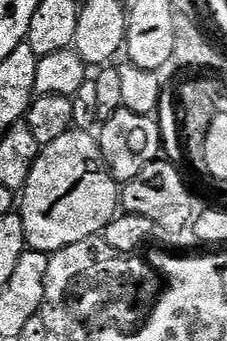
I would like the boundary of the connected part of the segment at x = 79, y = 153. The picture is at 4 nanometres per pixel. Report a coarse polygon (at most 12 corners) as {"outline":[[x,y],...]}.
{"outline":[[93,134],[43,146],[22,190],[27,248],[103,234],[122,201]]}

